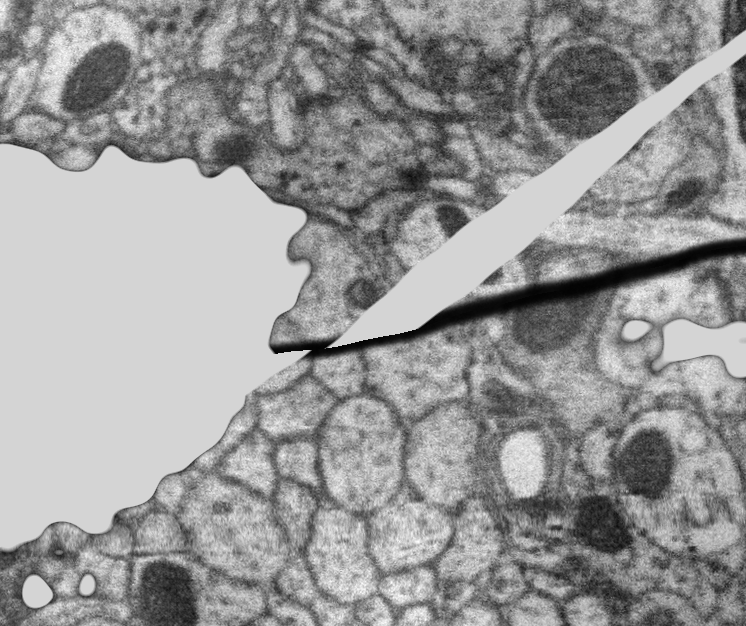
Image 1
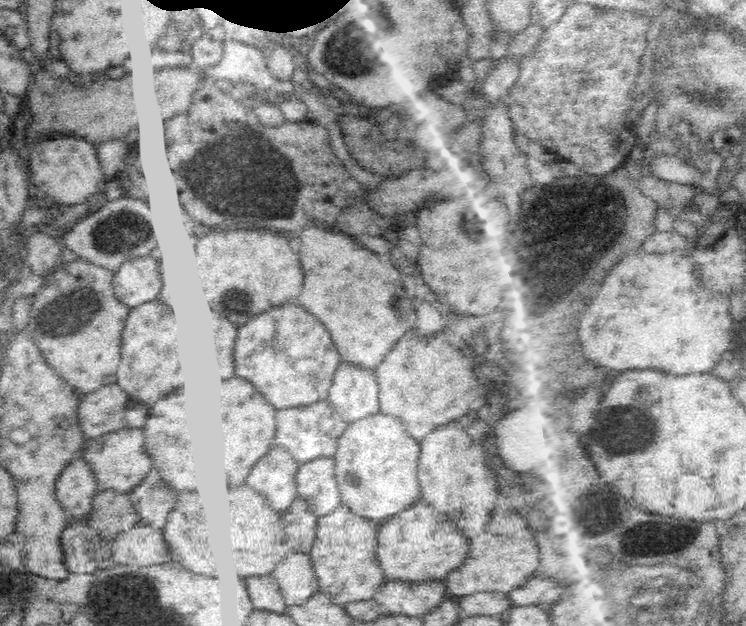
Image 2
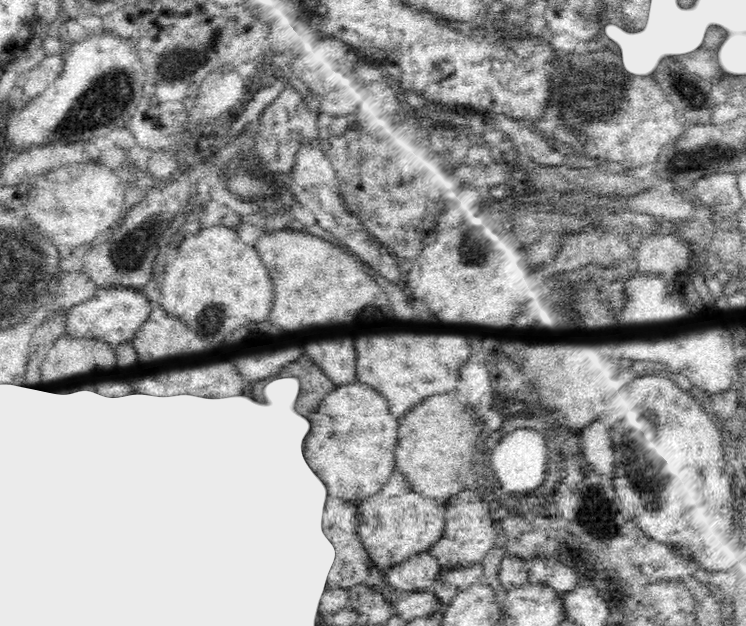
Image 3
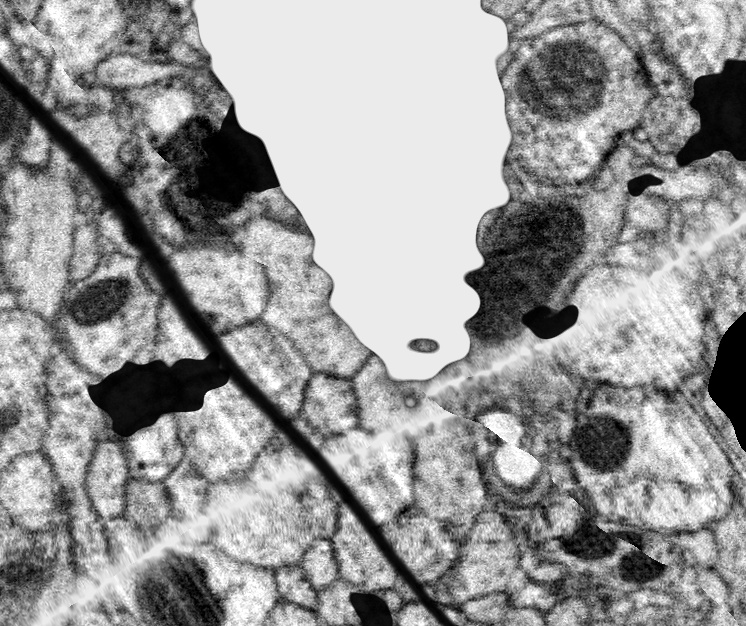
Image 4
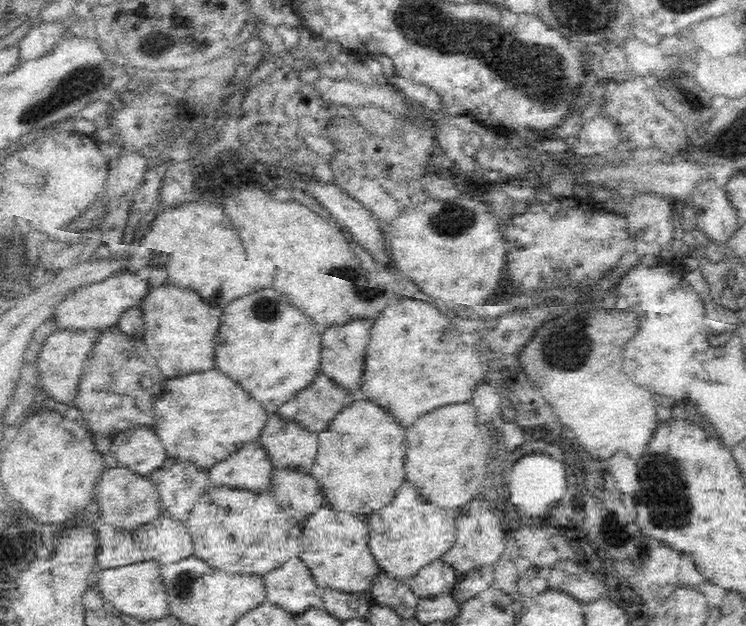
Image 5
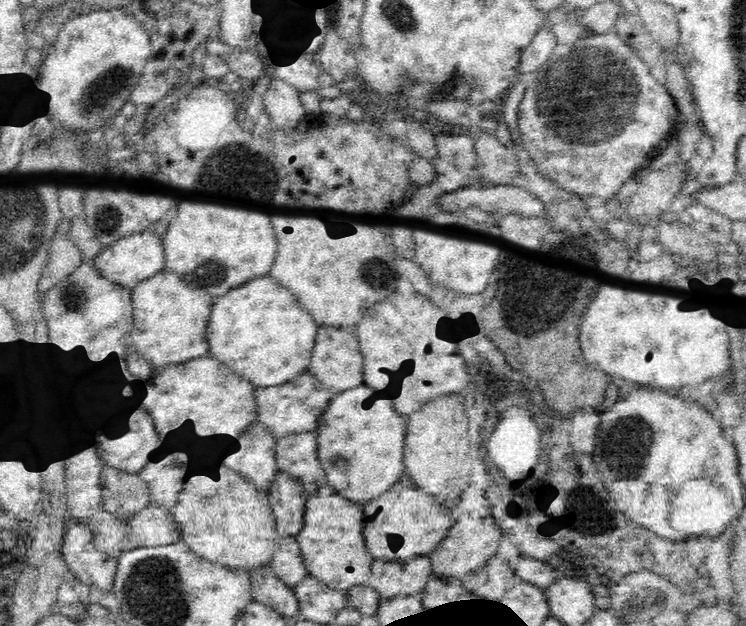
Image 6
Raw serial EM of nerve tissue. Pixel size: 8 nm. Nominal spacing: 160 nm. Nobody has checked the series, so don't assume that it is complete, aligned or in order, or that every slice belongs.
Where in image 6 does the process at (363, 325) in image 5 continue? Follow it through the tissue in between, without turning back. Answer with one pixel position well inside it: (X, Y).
(337, 361)

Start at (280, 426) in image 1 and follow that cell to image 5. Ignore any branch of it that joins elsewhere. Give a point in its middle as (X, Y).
(317, 404)

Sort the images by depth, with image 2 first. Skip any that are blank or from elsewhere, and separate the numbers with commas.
2, 4, 6, 1, 3, 5

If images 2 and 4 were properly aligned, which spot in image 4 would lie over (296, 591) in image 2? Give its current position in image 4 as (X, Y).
(320, 578)

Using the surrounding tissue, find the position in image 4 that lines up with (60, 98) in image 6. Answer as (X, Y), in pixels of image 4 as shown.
(52, 102)

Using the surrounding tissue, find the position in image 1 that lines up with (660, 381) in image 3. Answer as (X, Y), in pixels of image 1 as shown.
(679, 415)

